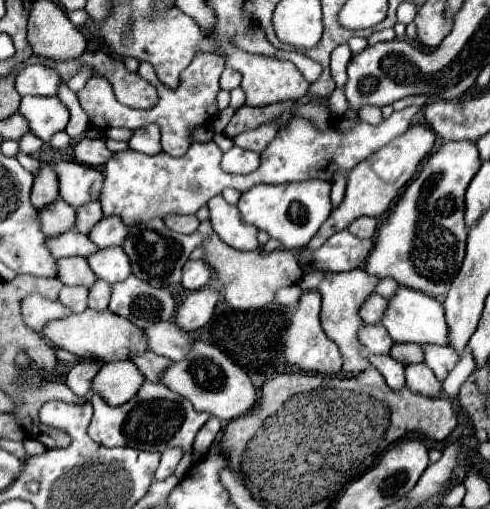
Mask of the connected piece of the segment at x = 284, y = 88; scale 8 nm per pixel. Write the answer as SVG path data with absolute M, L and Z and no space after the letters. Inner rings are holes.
M227 37L225 43L223 43L223 53L225 53L227 65L243 75L241 89L243 89L245 95L247 95L245 105L249 105L249 107L265 107L265 105L279 103L279 101L287 101L287 99L297 101L297 99L301 99L301 97L307 93L307 89L309 89L309 83L307 83L305 77L295 69L295 65L293 65L291 61L279 61L279 59L263 57L263 55L249 55L249 53L245 53L243 49L233 47L233 43L231 43L229 37Z

